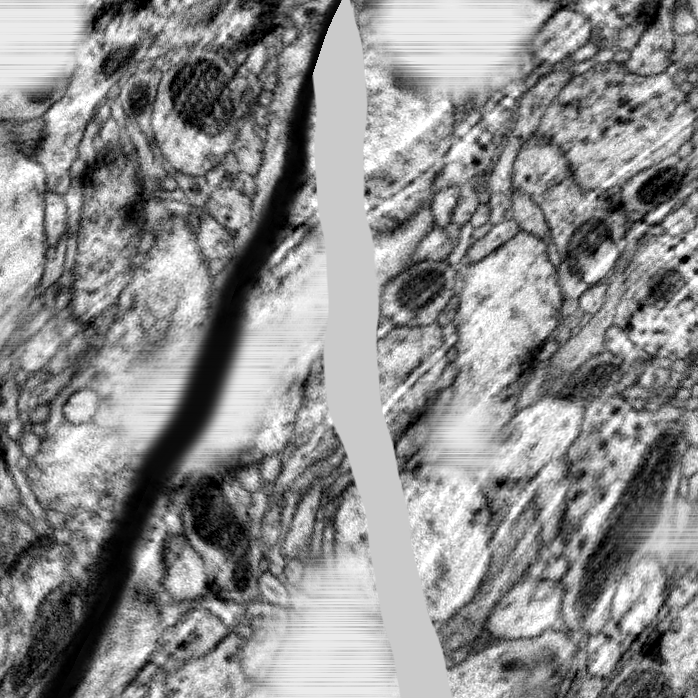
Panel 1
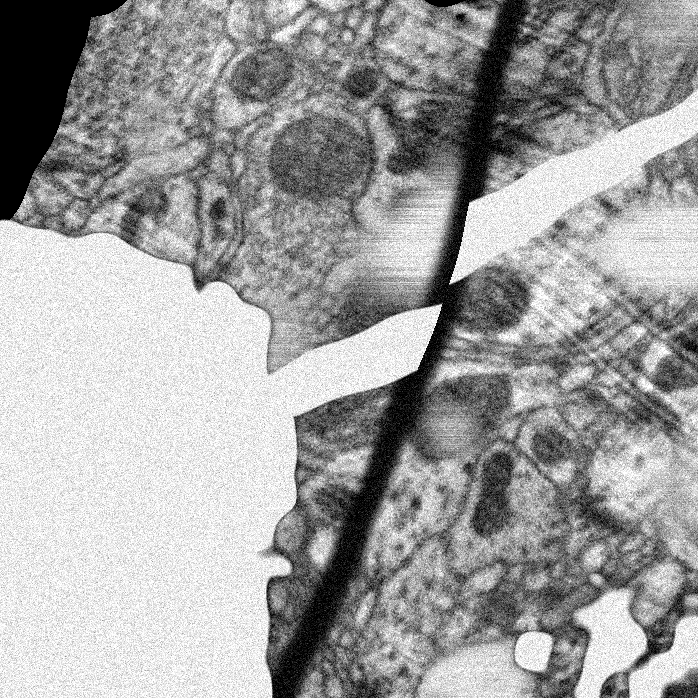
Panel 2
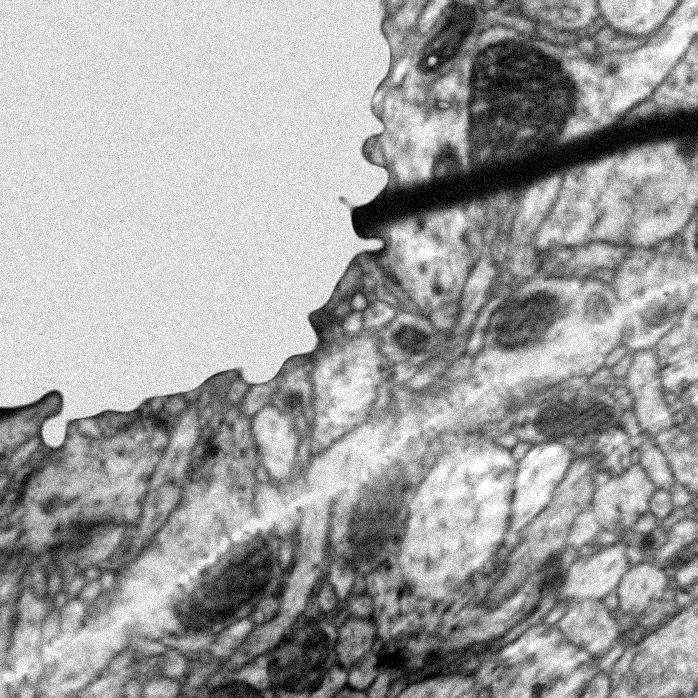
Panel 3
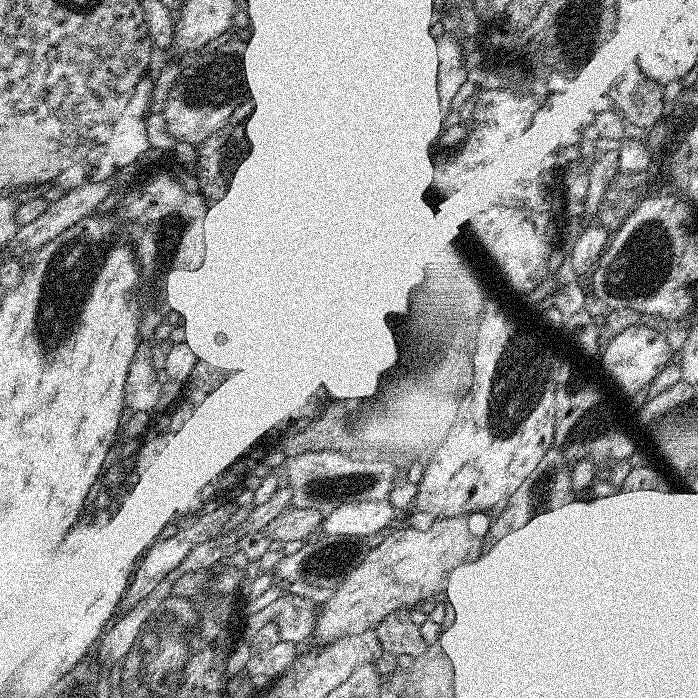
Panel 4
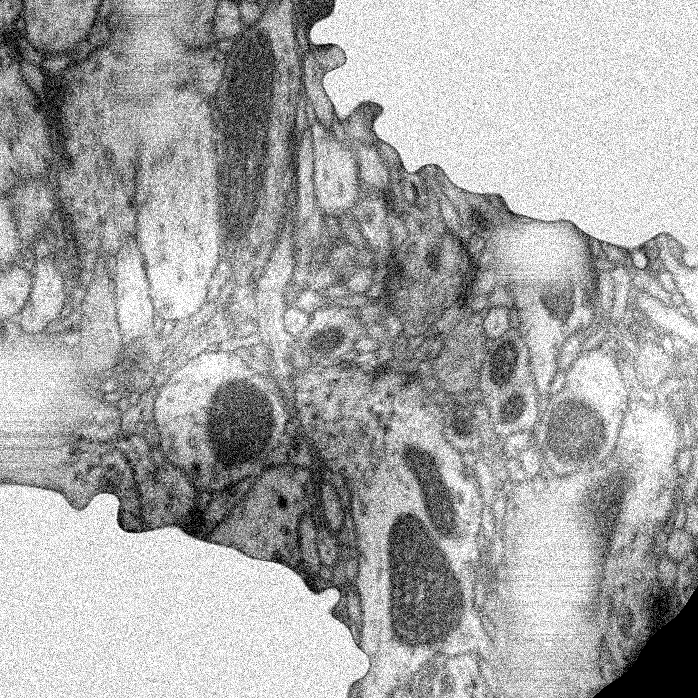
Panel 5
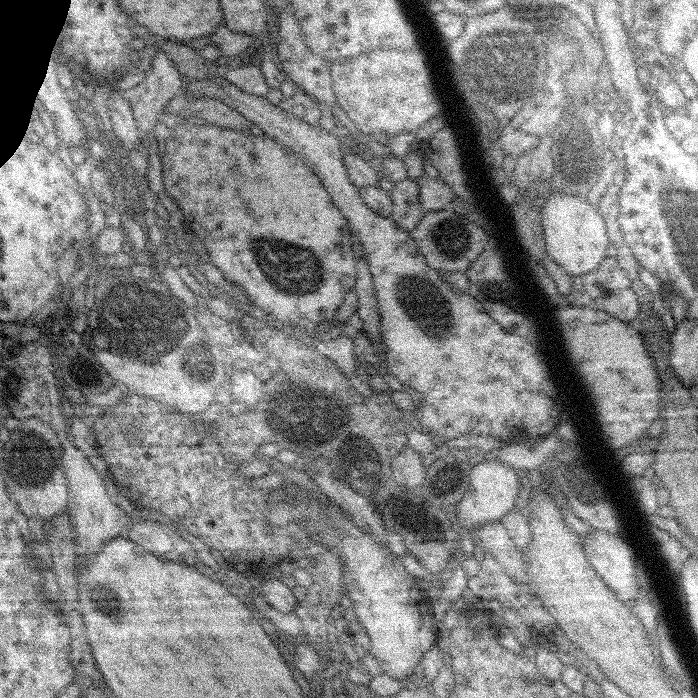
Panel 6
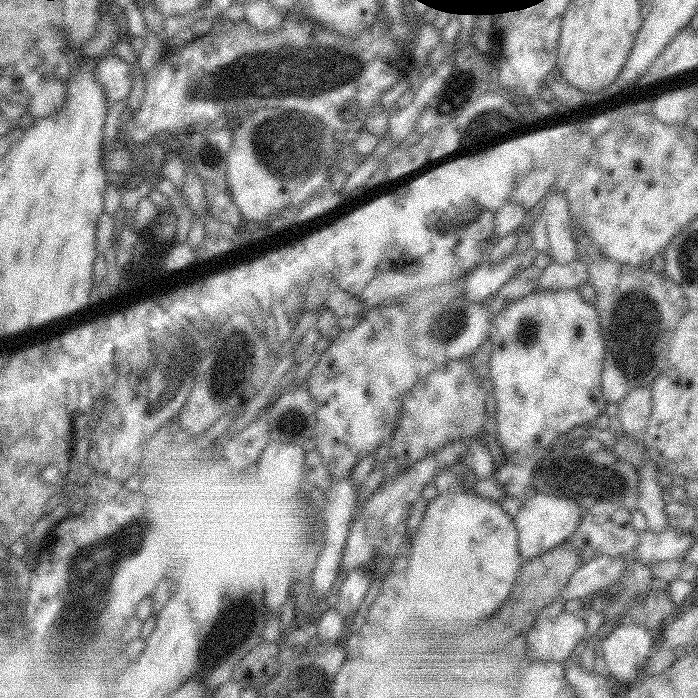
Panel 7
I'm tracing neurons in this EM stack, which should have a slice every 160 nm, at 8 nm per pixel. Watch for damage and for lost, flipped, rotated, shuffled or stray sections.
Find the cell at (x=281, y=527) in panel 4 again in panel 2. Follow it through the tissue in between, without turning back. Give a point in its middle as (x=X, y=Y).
(x=284, y=532)

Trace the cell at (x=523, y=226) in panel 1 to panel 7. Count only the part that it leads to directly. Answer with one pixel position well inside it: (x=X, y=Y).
(x=558, y=216)

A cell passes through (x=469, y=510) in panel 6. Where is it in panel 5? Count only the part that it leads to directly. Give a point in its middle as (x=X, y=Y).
(x=335, y=177)

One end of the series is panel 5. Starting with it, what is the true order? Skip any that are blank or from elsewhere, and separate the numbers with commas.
5, 3, 7, 1, 6, 2, 4

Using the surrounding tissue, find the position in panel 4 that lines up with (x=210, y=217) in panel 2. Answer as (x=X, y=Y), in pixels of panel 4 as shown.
(x=169, y=231)

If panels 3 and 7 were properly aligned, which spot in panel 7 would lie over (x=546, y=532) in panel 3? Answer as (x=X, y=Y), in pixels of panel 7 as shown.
(x=546, y=578)

